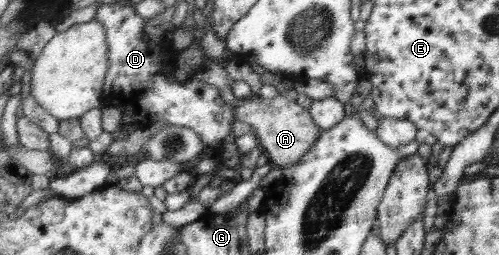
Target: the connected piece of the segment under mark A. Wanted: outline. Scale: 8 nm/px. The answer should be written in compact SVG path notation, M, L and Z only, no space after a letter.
M282 95L268 100L261 96L247 97L238 103L236 108L238 118L250 125L251 131L254 131L257 137L258 145L264 149L269 162L282 170L296 165L309 152L322 133L308 109L300 106L296 101L288 101Z

